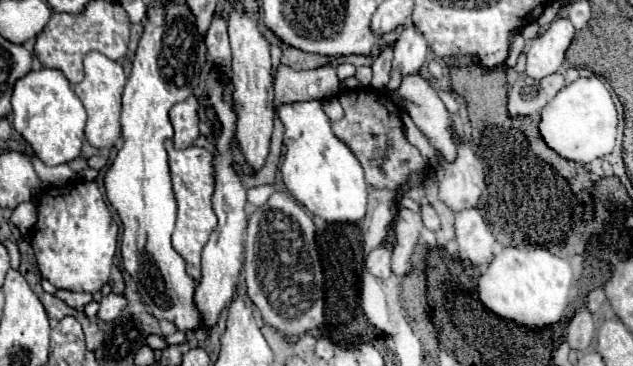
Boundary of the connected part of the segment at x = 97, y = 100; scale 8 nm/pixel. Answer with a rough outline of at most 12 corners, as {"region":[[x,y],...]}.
{"region":[[98,51],[74,91],[88,111],[86,139],[114,147],[126,77]]}

